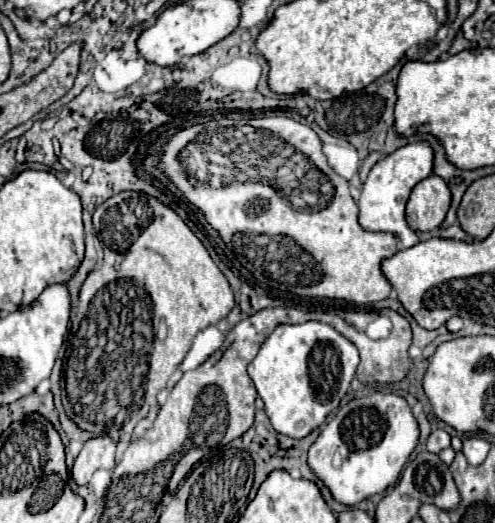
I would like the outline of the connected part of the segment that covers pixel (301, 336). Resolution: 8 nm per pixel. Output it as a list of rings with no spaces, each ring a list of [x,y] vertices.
[[[322,322],[282,324],[262,344],[258,356],[248,366],[248,374],[258,386],[274,430],[290,438],[304,438],[340,406],[358,362],[356,346],[332,326]]]

